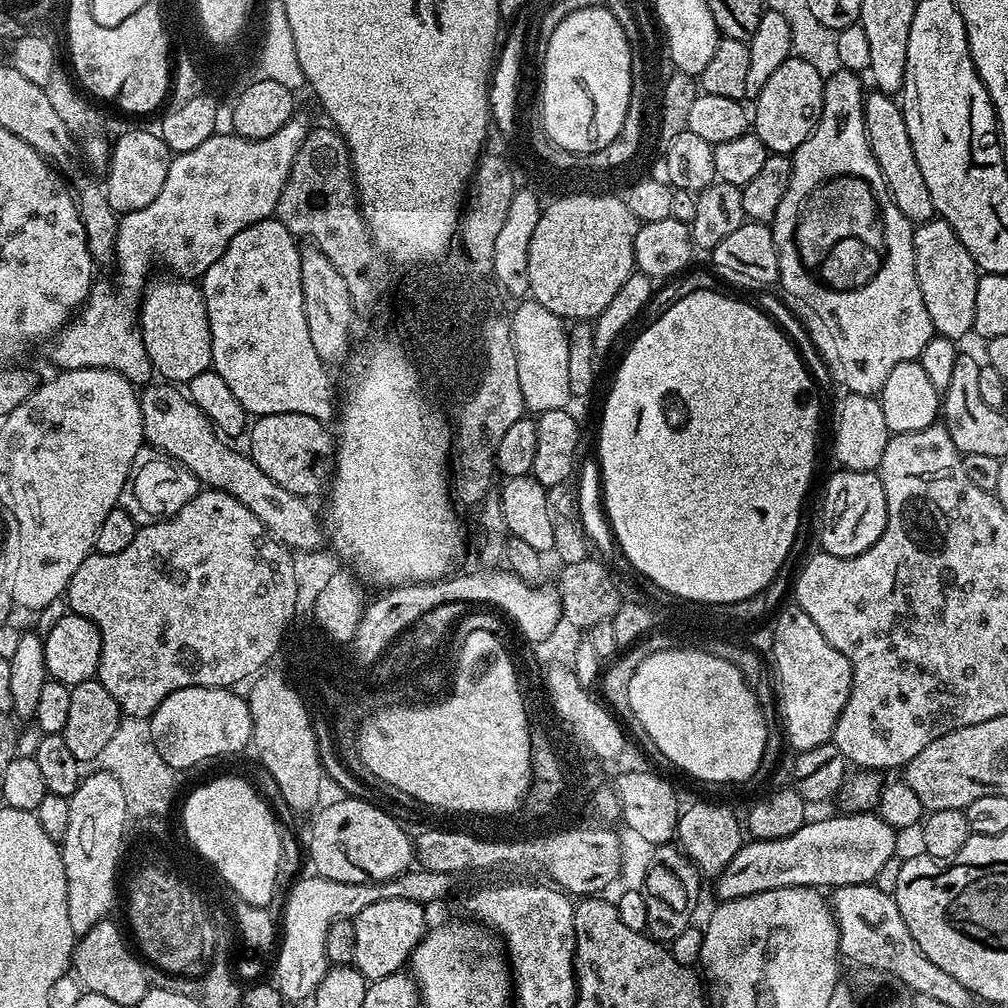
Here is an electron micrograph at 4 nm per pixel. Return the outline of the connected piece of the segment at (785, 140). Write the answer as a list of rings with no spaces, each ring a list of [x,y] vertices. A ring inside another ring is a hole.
[[[791,55],[770,79],[766,86],[754,97],[754,135],[761,140],[769,153],[791,154],[816,128],[824,105],[825,77],[820,76],[818,70],[802,58]]]

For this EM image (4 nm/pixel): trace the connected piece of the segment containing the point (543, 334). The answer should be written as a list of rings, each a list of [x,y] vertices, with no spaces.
[[[524,298],[517,304],[520,305],[510,315],[508,329],[514,344],[518,386],[521,387],[524,407],[532,414],[568,408],[573,399],[569,379],[569,329],[558,314],[546,310],[546,306],[534,299]]]

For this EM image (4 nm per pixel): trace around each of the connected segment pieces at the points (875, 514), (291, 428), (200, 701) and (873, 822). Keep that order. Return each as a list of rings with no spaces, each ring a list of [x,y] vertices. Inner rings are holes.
[[[840,468],[828,480],[824,488],[824,517],[820,520],[820,544],[825,552],[834,554],[838,558],[850,559],[852,556],[862,554],[882,538],[882,530],[886,530],[886,490],[882,490],[882,482],[876,472],[859,472],[849,468]]]
[[[270,414],[257,416],[251,421],[247,433],[247,451],[252,461],[266,474],[266,478],[274,478],[282,490],[290,490],[290,494],[313,498],[329,487],[334,467],[334,436],[328,433],[329,425],[318,418],[310,418],[306,414]]]
[[[227,688],[174,690],[148,720],[158,754],[172,768],[183,770],[247,749],[252,739],[252,715],[247,699],[236,692]]]
[[[875,811],[850,812],[828,816],[825,820],[809,819],[794,834],[777,840],[749,839],[730,858],[730,866],[715,877],[716,892],[721,901],[742,898],[750,894],[762,894],[762,890],[778,890],[779,888],[818,888],[835,890],[851,884],[871,884],[876,875],[887,866],[896,852],[897,829],[891,828]]]

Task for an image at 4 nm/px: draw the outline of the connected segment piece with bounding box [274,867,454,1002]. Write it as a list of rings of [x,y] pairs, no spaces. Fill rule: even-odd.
[[[421,867],[403,872],[401,876],[394,876],[391,880],[375,882],[334,882],[330,878],[315,874],[302,877],[288,892],[288,901],[284,904],[282,935],[274,956],[274,983],[280,992],[281,1001],[307,1001],[314,996],[319,982],[330,967],[324,943],[334,922],[352,920],[362,910],[366,910],[366,906],[371,906],[373,902],[382,902],[386,898],[406,898],[410,902],[431,906],[435,900],[442,899],[451,890],[452,880],[454,876],[451,872],[426,870]]]

